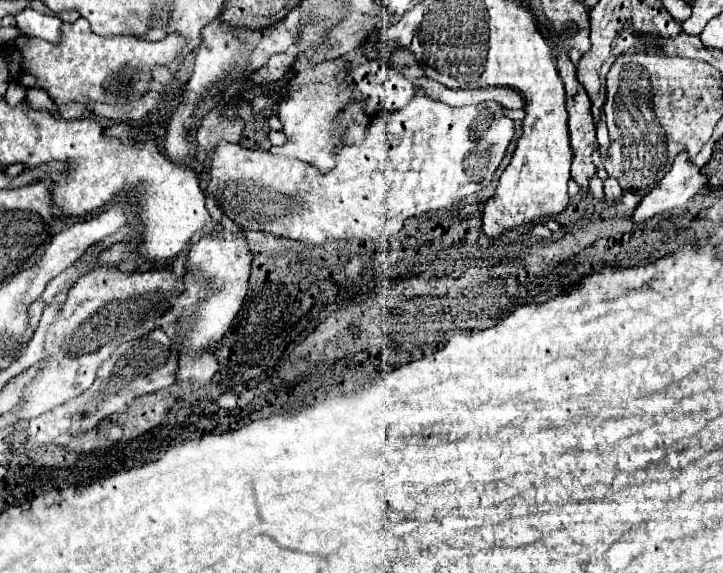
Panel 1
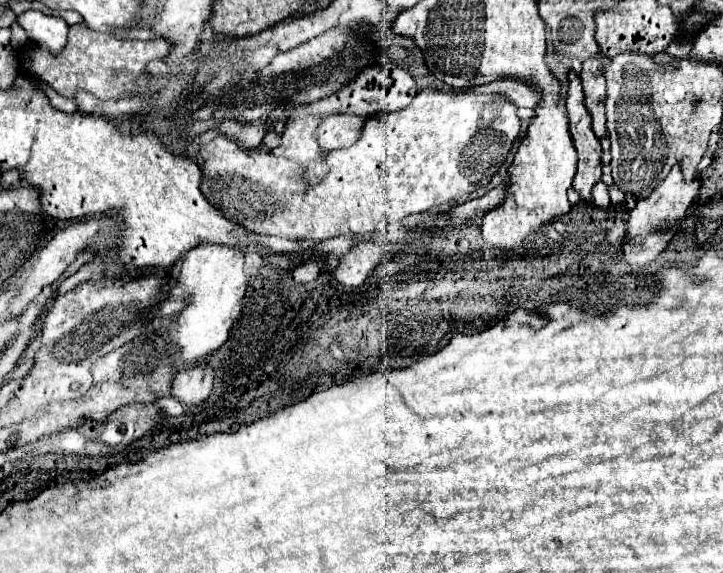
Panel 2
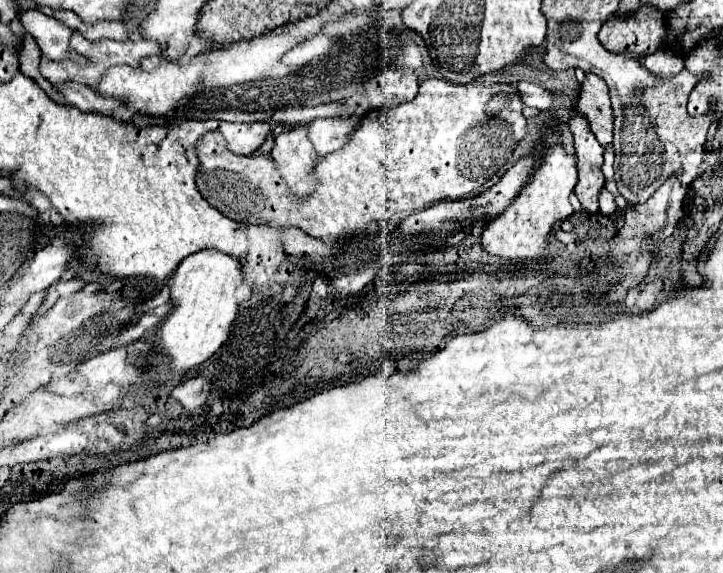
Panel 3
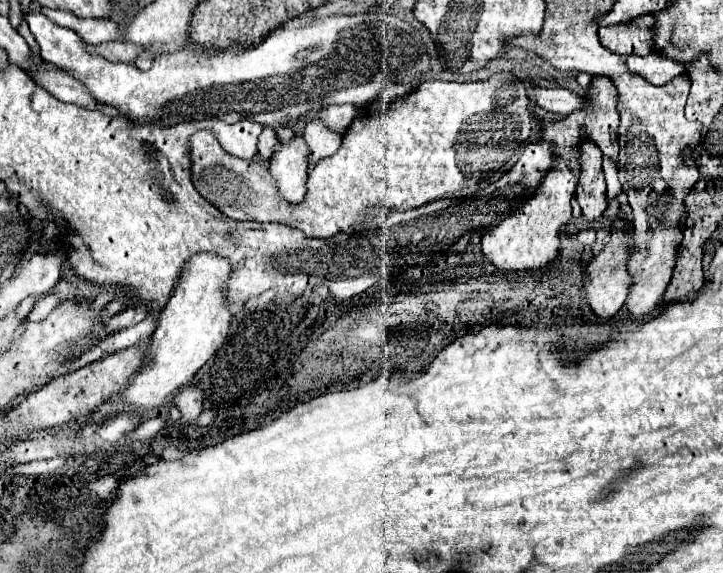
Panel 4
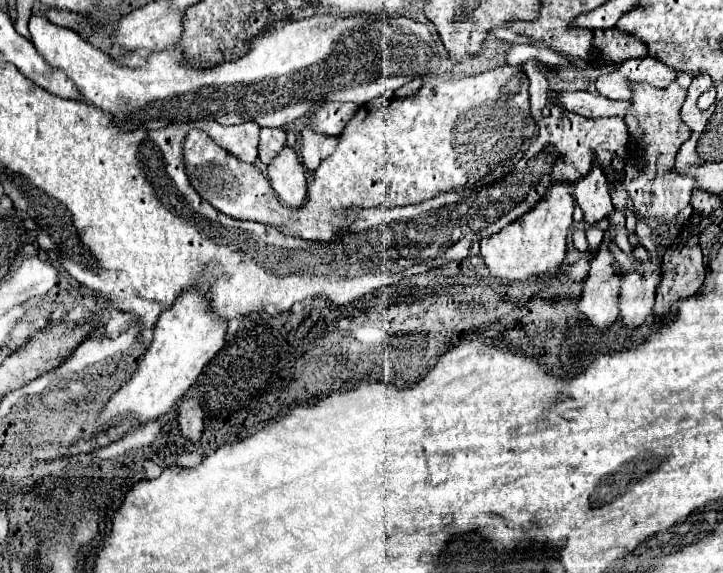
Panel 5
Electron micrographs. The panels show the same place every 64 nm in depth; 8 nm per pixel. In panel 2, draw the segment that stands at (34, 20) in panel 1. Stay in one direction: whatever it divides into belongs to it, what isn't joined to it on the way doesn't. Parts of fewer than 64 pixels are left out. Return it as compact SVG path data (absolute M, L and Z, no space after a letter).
M28 10L18 16L18 24L26 30L32 42L44 46L50 54L60 54L66 46L68 24L58 16L46 16L38 10Z

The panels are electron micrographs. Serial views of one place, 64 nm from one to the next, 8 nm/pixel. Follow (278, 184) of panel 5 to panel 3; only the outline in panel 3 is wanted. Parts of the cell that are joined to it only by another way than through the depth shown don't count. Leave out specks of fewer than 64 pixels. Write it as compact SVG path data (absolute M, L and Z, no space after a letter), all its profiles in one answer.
M296 126L290 132L280 134L270 156L274 158L290 194L294 198L306 198L310 194L308 174L318 162L314 146L310 146L306 136L306 126Z

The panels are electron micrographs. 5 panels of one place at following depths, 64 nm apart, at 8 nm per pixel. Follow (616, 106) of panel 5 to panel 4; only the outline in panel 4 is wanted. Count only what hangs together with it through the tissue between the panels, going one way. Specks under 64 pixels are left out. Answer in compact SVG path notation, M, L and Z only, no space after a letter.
M528 86L528 98L536 102L540 108L546 108L562 116L584 108L584 104L588 102L582 94L576 92L550 92L550 88L546 90L546 88L532 88L532 86Z

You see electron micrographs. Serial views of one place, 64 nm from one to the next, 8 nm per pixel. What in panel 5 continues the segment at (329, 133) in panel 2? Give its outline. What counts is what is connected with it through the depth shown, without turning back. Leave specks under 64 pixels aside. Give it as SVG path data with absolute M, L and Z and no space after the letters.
M304 128L304 160L302 160L302 164L308 170L316 170L322 162L322 154L332 152L334 148L336 148L334 136L316 134L310 128Z

